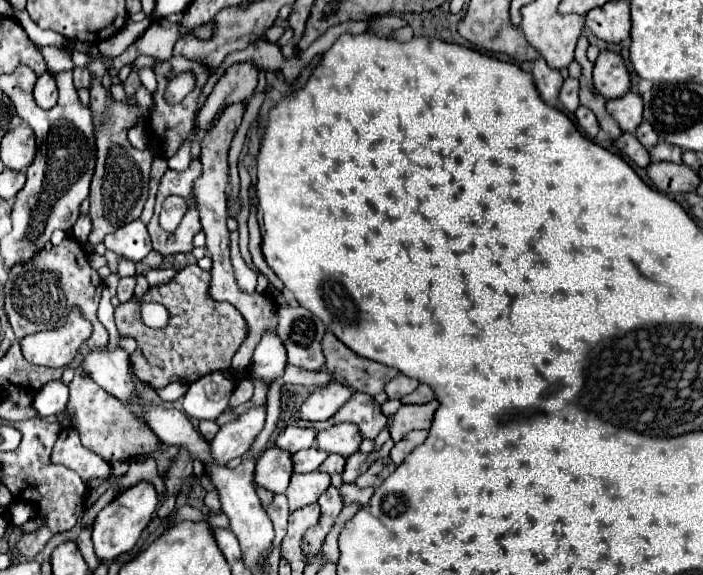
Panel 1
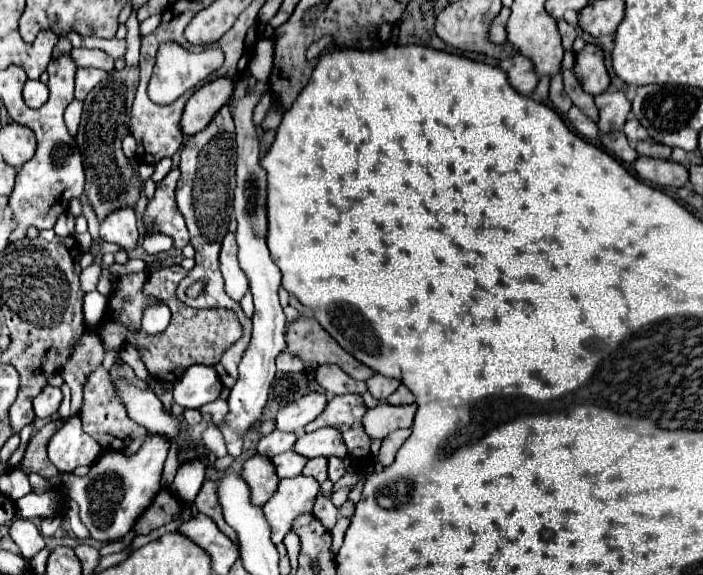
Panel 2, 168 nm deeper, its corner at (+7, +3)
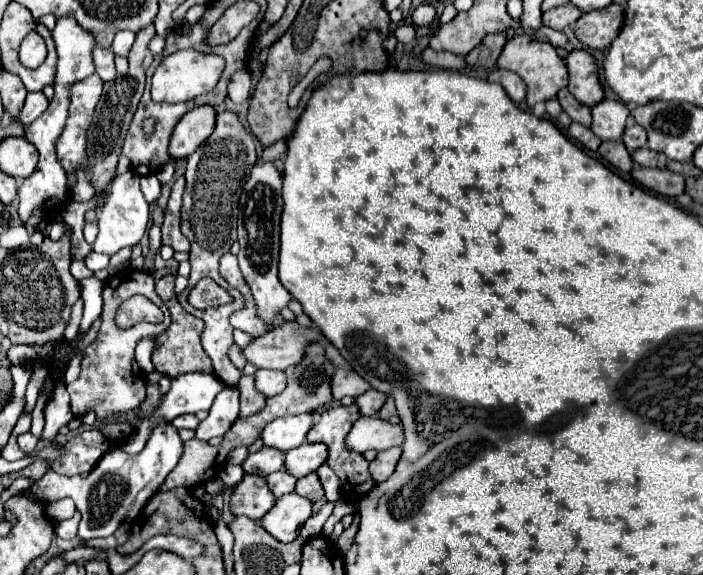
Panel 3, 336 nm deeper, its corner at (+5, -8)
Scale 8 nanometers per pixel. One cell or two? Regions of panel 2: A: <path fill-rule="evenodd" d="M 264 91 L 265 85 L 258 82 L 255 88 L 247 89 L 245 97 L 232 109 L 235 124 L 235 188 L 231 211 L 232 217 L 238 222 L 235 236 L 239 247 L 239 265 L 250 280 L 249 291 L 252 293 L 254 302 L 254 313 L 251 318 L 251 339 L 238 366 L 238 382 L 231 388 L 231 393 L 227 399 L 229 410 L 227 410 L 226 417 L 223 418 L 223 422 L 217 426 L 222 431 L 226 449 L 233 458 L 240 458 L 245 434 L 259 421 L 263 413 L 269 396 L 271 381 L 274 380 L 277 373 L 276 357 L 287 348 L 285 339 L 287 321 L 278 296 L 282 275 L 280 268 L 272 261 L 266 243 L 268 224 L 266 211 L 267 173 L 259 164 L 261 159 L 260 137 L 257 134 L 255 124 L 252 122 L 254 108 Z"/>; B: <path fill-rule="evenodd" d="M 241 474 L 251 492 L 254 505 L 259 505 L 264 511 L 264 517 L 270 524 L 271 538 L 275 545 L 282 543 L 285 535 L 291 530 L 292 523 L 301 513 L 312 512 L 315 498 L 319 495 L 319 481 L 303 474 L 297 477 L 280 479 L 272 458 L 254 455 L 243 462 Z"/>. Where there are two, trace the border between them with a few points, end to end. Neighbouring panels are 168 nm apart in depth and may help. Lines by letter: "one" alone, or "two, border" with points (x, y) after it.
A: one
B: two, border (281, 479), (275, 491), (262, 507)

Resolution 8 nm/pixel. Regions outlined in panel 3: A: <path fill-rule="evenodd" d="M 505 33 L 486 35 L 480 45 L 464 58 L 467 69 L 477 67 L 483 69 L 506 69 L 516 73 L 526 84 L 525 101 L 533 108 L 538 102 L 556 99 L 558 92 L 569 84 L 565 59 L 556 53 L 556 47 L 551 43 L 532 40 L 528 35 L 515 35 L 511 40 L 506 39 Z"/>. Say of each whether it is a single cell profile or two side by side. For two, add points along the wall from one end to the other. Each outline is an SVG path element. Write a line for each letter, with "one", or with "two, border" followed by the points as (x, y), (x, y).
A: two, border (507, 40), (496, 59), (496, 67)

